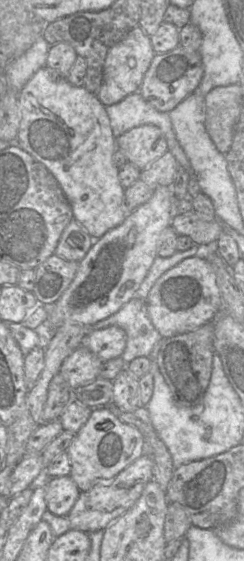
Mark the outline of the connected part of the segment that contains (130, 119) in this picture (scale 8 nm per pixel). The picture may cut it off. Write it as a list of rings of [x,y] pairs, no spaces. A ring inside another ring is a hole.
[[[139,92],[126,96],[116,104],[106,106],[106,113],[115,138],[141,125],[151,124],[158,127],[166,138],[168,151],[175,157],[178,165],[191,171],[191,164],[175,136],[169,113],[153,108]]]

